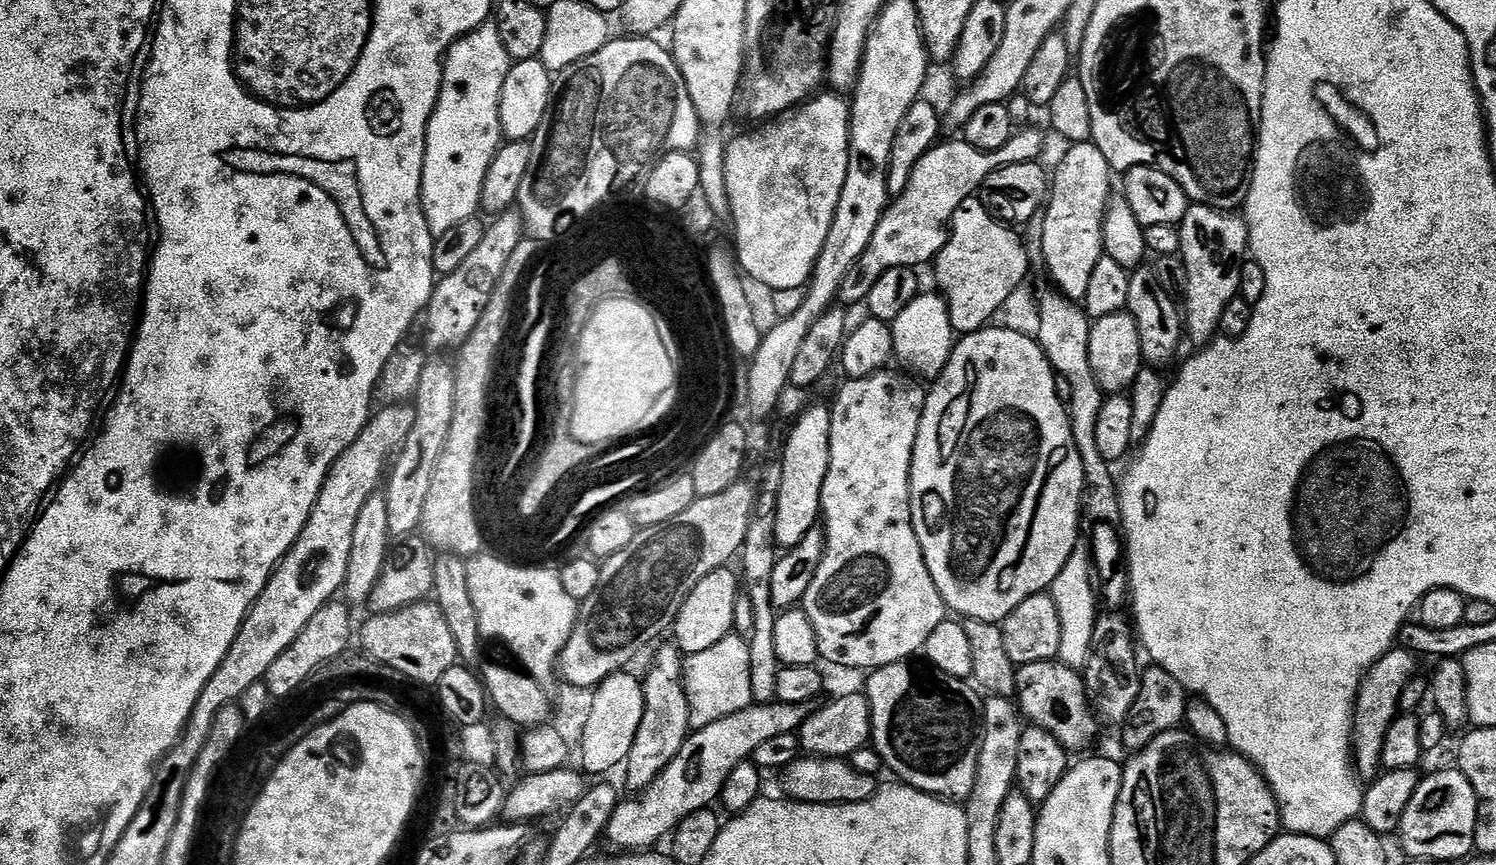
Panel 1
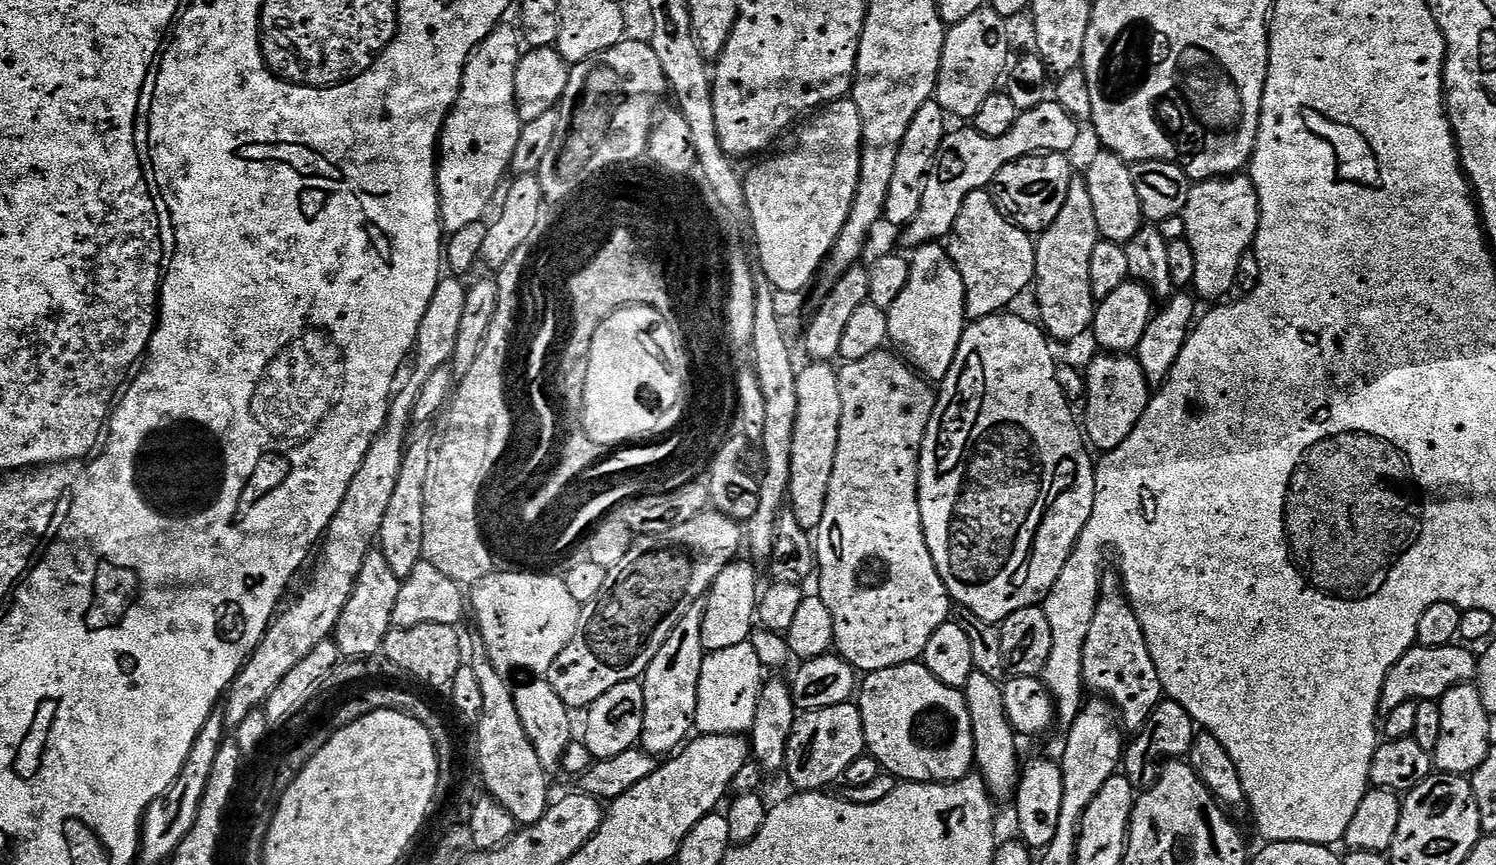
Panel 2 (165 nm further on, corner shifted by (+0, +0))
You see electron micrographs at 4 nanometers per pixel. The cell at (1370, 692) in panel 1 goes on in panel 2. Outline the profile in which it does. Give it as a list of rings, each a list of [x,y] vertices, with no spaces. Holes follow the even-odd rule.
[[[1453,642],[1446,646],[1437,648],[1421,648],[1414,646],[1390,670],[1390,674],[1384,683],[1384,689],[1380,695],[1380,712],[1387,714],[1394,710],[1394,706],[1402,706],[1402,702],[1415,700],[1439,701],[1452,687],[1465,682],[1472,682],[1478,676],[1478,656],[1477,653],[1459,643]]]

